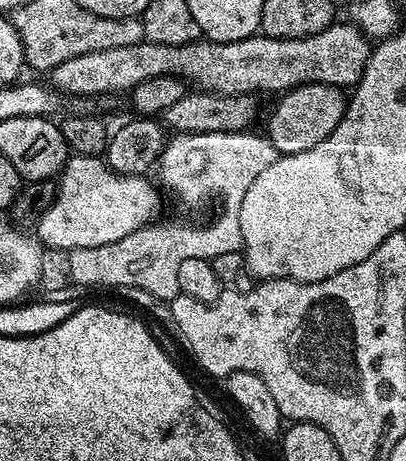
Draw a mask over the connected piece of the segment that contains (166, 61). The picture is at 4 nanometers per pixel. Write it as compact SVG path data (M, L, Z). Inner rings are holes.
M333 23L325 31L317 31L317 35L309 35L301 39L273 39L272 37L265 37L256 35L253 37L246 37L240 41L209 41L200 39L194 41L189 45L154 45L151 41L144 40L139 45L133 47L113 47L109 51L89 51L89 55L77 55L77 59L65 59L65 63L61 63L56 69L50 70L49 81L54 85L60 94L66 95L68 98L80 97L86 99L89 97L101 97L104 95L123 95L126 94L133 87L137 87L137 83L145 83L145 79L157 79L157 75L173 75L174 77L183 78L184 82L193 84L200 90L208 93L220 93L221 95L241 95L242 93L249 93L252 95L264 95L263 93L275 93L274 95L282 94L289 89L296 89L299 85L334 85L336 87L354 87L358 85L361 75L367 66L367 60L371 58L371 50L373 48L372 42L369 40L366 33L362 33L357 26L350 23Z

